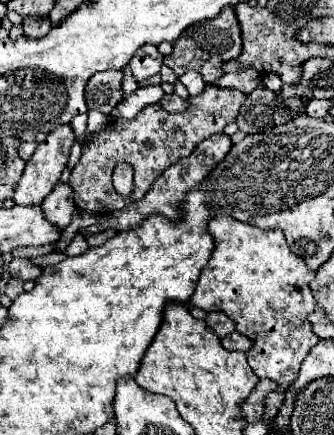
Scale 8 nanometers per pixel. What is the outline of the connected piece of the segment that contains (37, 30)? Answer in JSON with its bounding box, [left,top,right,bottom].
[22,16,52,40]

